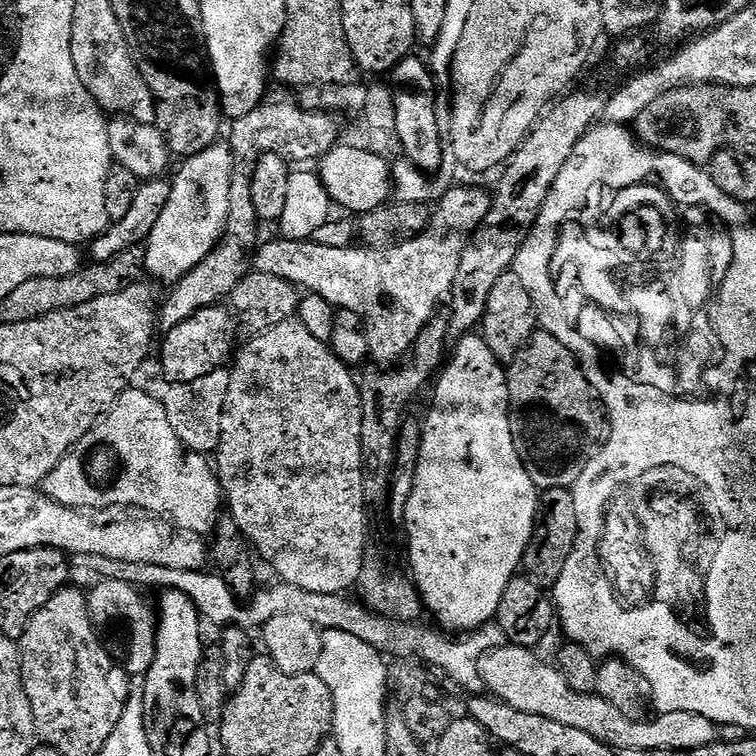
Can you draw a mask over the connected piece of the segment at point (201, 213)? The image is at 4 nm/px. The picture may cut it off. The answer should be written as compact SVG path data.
M223 142L211 144L206 150L187 157L181 164L184 165L177 170L176 176L171 177L170 200L166 202L166 208L159 215L158 222L154 222L154 230L150 230L142 248L143 271L147 275L149 272L153 281L161 280L165 286L178 283L190 270L194 270L194 266L198 266L198 262L202 262L202 258L212 252L219 243L224 233L224 223L228 220L228 198L234 167L231 147Z

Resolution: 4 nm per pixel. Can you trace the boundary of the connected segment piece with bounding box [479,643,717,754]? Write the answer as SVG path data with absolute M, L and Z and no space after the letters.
M510 643L485 652L479 661L485 689L503 704L514 706L514 710L542 714L542 718L562 722L562 726L574 726L590 734L590 738L598 738L598 742L606 742L606 746L618 750L674 750L678 754L682 750L694 750L717 743L717 725L710 718L702 718L702 714L674 710L653 715L652 721L624 716L620 710L610 706L606 698L592 692L574 690L570 682L562 678L559 668L549 661L548 665L546 661L539 660L536 654L531 648Z

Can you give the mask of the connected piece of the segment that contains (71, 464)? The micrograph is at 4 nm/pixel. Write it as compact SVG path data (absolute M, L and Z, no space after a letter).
M136 387L123 392L79 445L50 470L42 491L67 508L143 510L167 518L181 532L204 534L213 527L222 508L213 465L207 455L186 451L170 426L170 418L166 418L163 403Z

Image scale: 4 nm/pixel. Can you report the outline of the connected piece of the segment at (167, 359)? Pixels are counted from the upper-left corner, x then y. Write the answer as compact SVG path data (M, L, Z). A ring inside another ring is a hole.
M227 307L203 308L178 326L163 333L164 345L160 348L160 372L168 384L194 382L194 378L203 378L214 370L225 367L233 355L232 339L236 328L232 325L233 313Z

